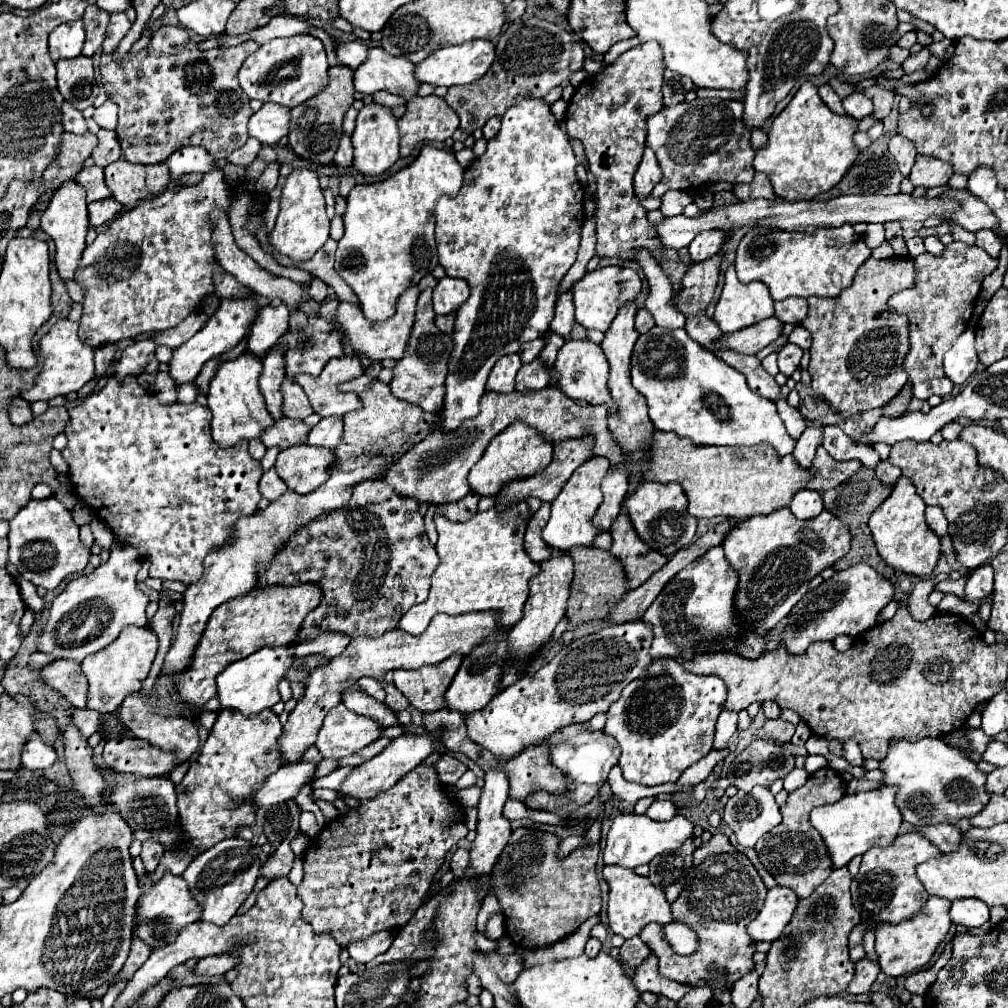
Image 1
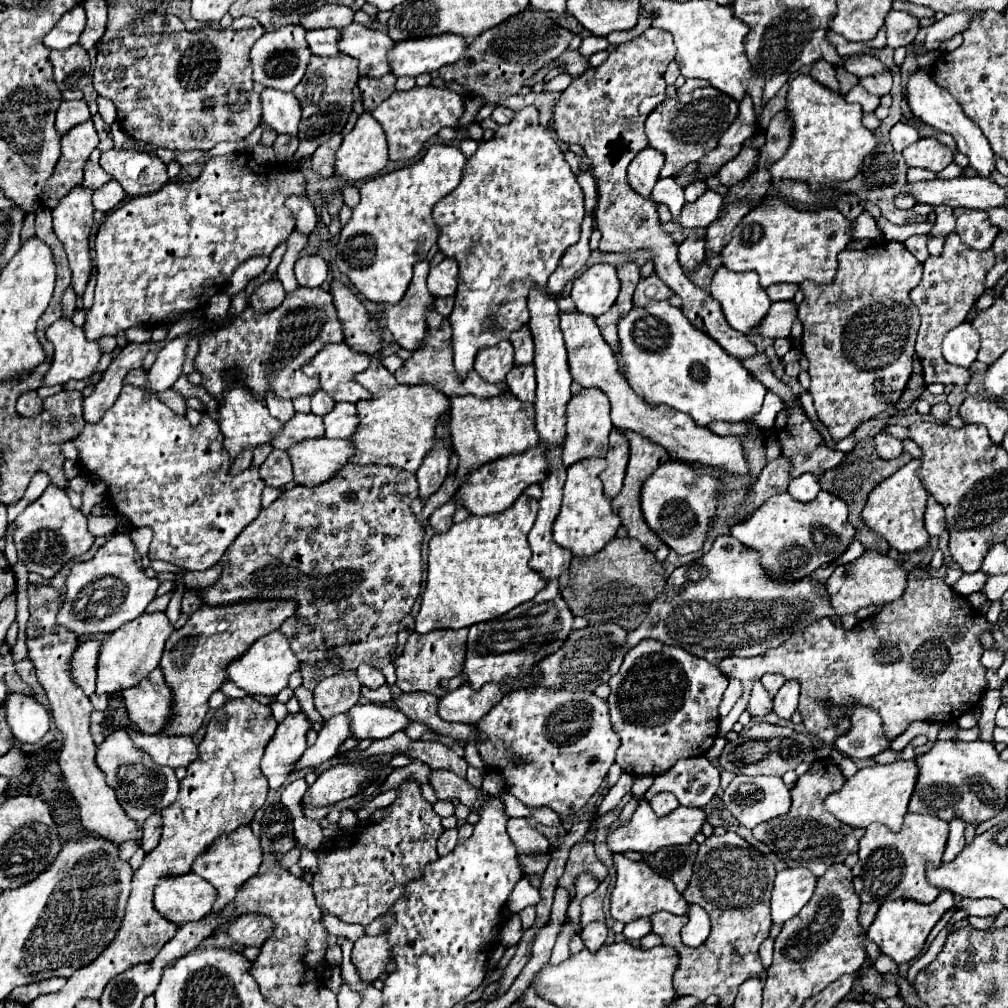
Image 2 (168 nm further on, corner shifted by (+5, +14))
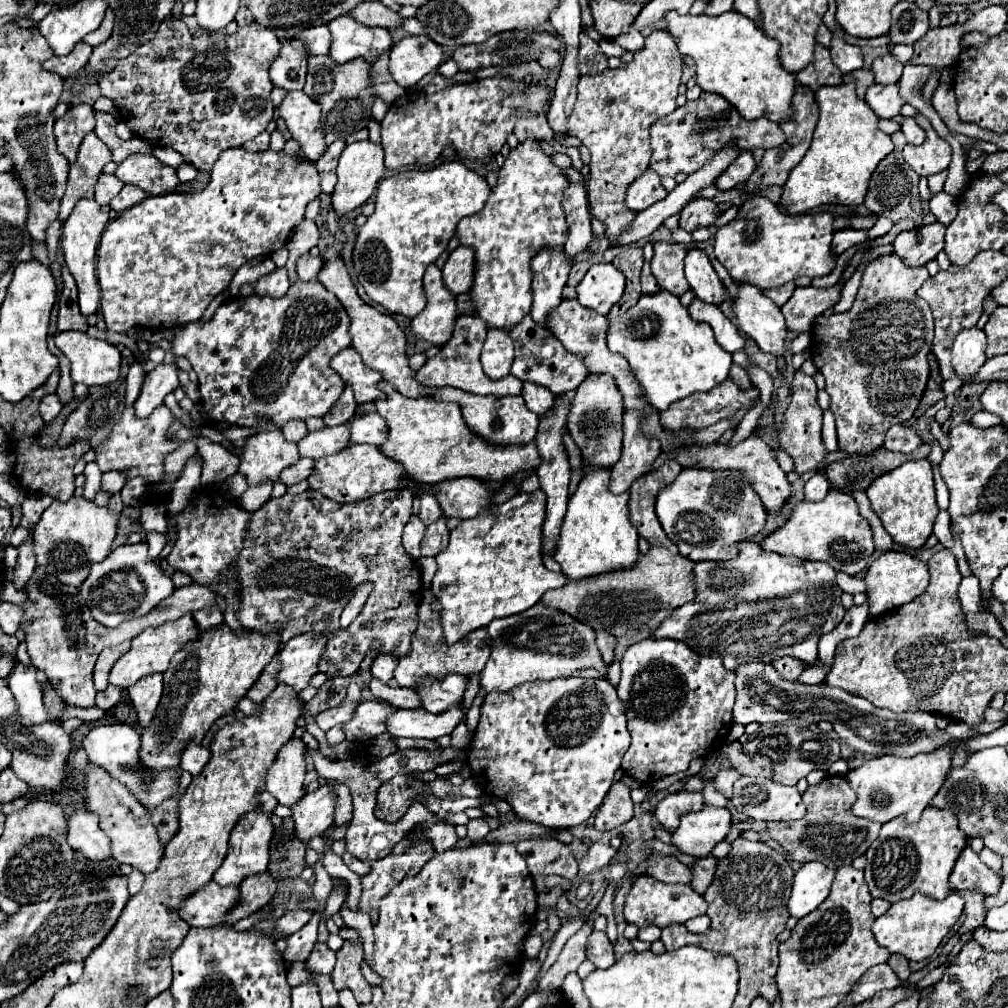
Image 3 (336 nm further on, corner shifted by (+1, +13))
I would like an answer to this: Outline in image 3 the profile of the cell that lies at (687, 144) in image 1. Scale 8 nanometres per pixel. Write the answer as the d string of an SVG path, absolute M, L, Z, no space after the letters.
M702 91L702 95L696 101L688 101L684 107L678 107L672 115L662 117L660 121L656 121L656 125L652 125L650 145L654 153L652 153L650 169L656 171L660 177L664 175L676 177L678 173L690 175L698 171L702 165L706 165L724 147L738 145L738 139L742 139L744 135L751 137L751 151L757 148L772 149L786 141L786 136L778 123L772 123L766 117L760 117L756 121L746 121L720 95Z

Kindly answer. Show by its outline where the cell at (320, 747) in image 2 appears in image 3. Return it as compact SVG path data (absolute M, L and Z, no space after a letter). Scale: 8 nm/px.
M378 699L362 701L356 709L356 717L344 723L344 733L348 741L366 741L370 737L378 737L386 731L386 719L396 713L398 707L390 703L382 703Z

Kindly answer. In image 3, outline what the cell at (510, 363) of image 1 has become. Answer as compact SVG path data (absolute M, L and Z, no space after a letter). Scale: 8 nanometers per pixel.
M488 329L488 337L480 355L484 373L492 379L506 377L514 361L514 345L504 329Z

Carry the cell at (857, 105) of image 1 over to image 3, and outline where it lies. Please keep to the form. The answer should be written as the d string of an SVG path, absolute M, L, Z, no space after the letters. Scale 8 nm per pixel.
M874 83L868 93L866 93L866 103L876 111L878 117L882 119L892 119L896 115L900 115L902 105L906 103L900 93L898 93L900 85L892 83L892 85L878 85Z

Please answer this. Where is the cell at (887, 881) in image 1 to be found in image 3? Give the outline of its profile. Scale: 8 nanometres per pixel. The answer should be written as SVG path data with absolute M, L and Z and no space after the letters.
M928 807L922 813L922 819L918 823L906 823L904 817L896 817L888 823L882 825L878 839L868 847L866 857L866 883L870 887L872 897L880 897L884 901L890 903L898 903L902 899L908 899L914 895L914 891L922 891L924 895L936 897L936 899L944 899L950 889L948 889L948 877L954 869L956 859L960 857L962 849L968 845L968 837L960 831L958 827L958 817L952 811L944 811L944 809L936 809L936 807Z

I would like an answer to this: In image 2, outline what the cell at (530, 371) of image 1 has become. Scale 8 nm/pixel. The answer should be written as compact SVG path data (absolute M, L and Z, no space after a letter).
M534 364L514 366L514 368L506 374L506 384L508 384L510 392L512 392L518 400L534 402L534 390L536 390Z

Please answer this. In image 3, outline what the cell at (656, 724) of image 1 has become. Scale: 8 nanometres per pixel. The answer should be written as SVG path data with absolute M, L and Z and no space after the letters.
M644 639L632 645L622 661L622 679L618 683L618 697L626 705L628 731L632 743L622 759L626 775L640 783L654 783L666 775L686 771L692 759L714 753L726 743L732 727L732 707L736 701L734 671L722 665L720 657L702 657L694 653L686 643L676 639Z

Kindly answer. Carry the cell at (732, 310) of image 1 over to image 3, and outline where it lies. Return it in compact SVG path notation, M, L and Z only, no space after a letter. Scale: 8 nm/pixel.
M738 283L738 299L734 299L738 329L750 335L764 353L782 357L786 353L786 321L776 303L772 303L758 287Z

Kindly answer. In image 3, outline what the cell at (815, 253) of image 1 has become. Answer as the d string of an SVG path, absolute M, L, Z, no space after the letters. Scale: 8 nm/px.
M754 197L746 201L734 221L720 227L714 235L716 259L728 269L734 281L750 283L760 289L780 287L796 277L822 277L836 267L832 257L832 221L834 215L808 213L786 215L768 197Z

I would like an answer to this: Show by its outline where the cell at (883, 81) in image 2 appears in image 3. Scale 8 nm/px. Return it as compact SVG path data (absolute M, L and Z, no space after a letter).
M892 53L876 57L874 63L872 63L872 71L876 75L876 83L882 83L882 85L896 83L902 77L902 69L904 69L904 65Z

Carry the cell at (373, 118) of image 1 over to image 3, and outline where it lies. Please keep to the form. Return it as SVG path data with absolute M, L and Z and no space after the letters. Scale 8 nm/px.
M358 141L358 143L348 145L340 155L338 183L336 183L334 193L332 193L332 209L334 209L336 217L342 219L348 213L352 213L354 209L362 207L370 199L370 195L374 193L378 183L382 181L384 173L386 173L384 153L382 153L380 145L374 145L372 141Z

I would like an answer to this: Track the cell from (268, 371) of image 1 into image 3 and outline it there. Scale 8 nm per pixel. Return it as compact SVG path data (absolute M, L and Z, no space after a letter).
M290 421L290 425L284 427L284 437L286 441L292 441L292 443L298 443L300 439L304 439L304 433L308 433L304 421Z

